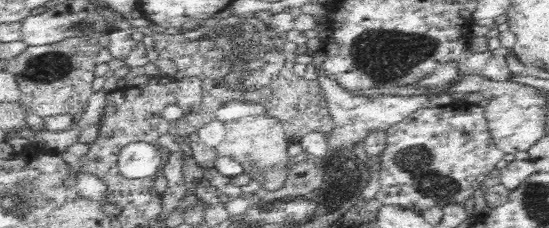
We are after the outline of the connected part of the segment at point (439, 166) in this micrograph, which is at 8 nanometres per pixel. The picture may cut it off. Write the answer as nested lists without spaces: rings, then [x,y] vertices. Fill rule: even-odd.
[[[451,103],[441,108],[420,108],[387,130],[387,143],[379,172],[380,189],[376,200],[383,205],[413,209],[417,212],[447,204],[463,204],[474,196],[482,180],[490,174],[504,153],[494,144],[488,132],[486,110],[482,106]]]

